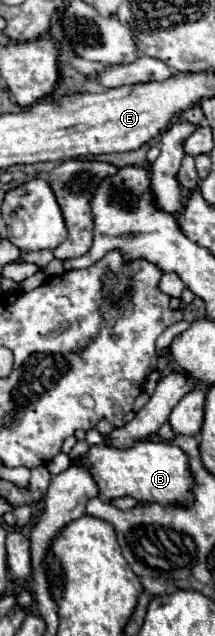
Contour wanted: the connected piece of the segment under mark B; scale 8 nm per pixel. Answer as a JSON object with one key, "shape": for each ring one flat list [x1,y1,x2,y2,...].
{"shape":[[136,441,130,447,118,449,114,445,90,445,88,453,78,459,98,485,100,499,112,501,118,497,134,497,138,501,188,501,188,489,192,489,192,477,188,477,188,457,176,445]]}

